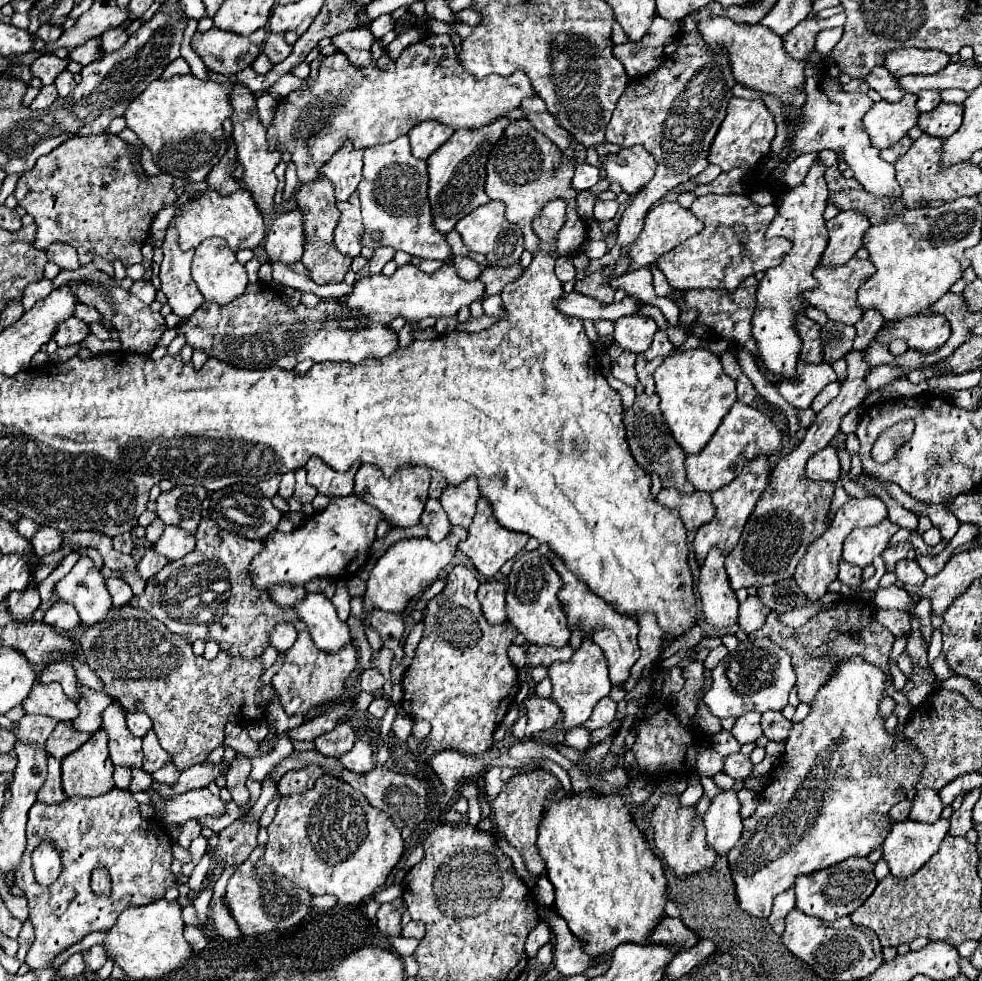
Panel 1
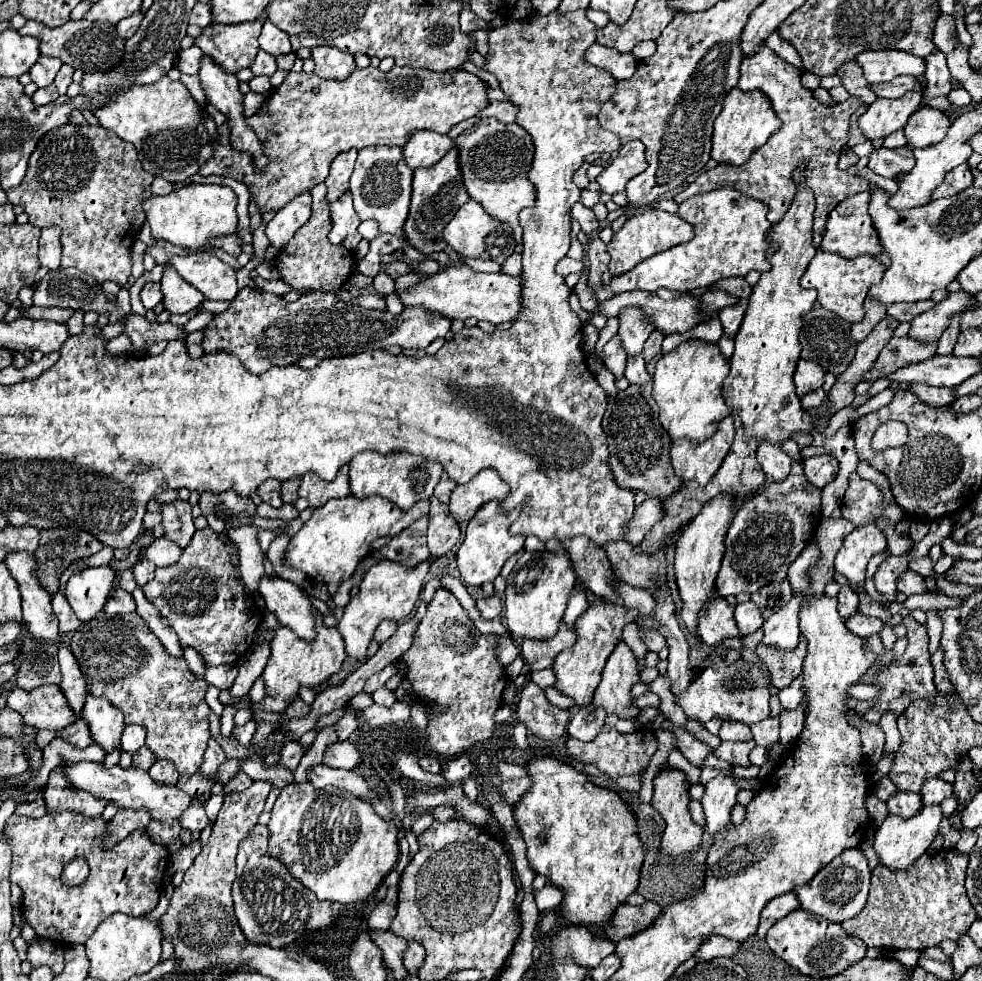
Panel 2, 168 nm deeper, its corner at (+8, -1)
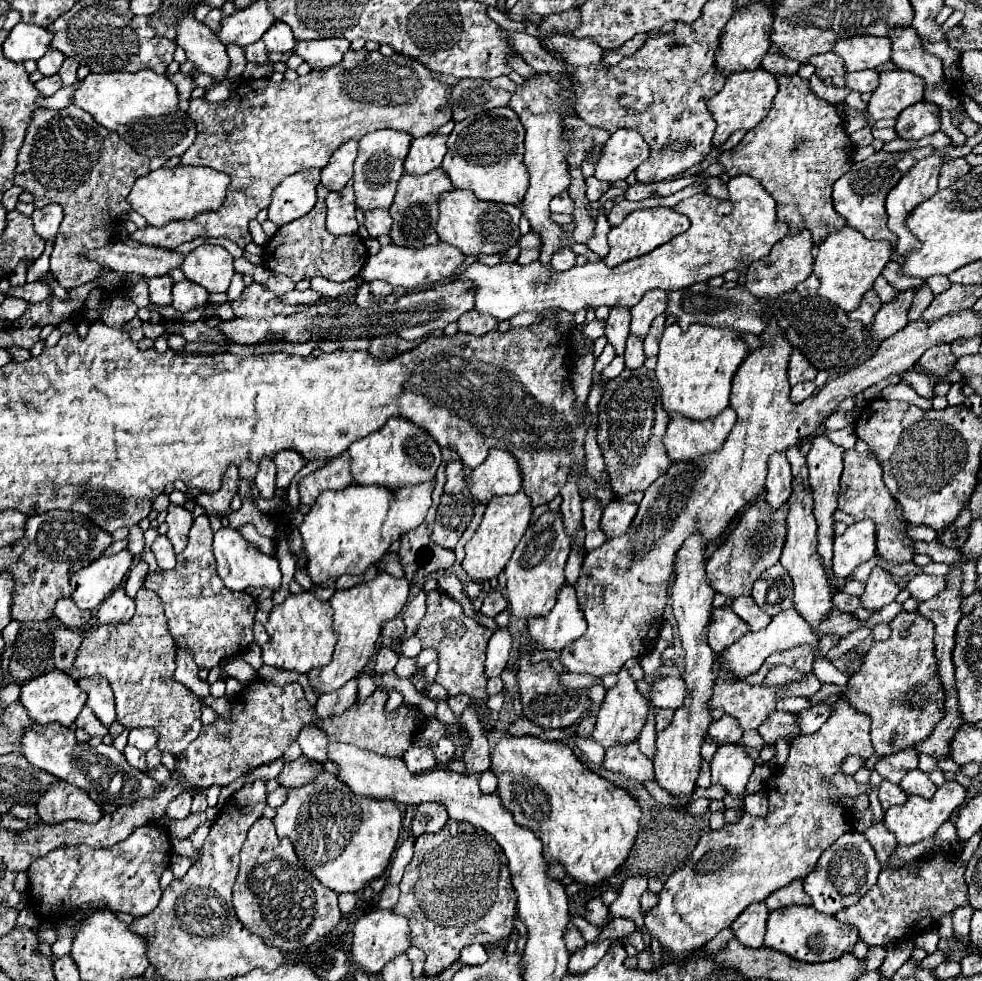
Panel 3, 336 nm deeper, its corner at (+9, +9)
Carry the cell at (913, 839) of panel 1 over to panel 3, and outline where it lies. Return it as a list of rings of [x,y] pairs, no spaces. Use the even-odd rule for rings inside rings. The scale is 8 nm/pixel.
[[[948,781],[946,785],[938,787],[936,795],[932,799],[926,797],[908,797],[908,801],[900,807],[892,807],[886,811],[884,817],[884,825],[888,831],[892,831],[896,835],[898,845],[912,845],[918,843],[930,835],[936,833],[936,829],[948,821],[948,817],[952,815],[952,811],[966,799],[966,789],[958,783],[958,781]]]

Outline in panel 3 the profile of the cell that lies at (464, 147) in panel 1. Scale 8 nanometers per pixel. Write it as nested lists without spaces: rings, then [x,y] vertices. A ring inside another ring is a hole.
[[[434,169],[432,173],[424,173],[424,175],[408,175],[404,173],[404,177],[400,177],[398,181],[398,193],[396,199],[392,203],[392,229],[390,229],[390,237],[396,245],[402,247],[412,247],[412,249],[420,249],[426,245],[436,245],[440,239],[436,235],[436,221],[438,221],[438,203],[442,193],[448,193],[456,189],[452,185],[452,181],[448,181],[448,175],[442,169]]]

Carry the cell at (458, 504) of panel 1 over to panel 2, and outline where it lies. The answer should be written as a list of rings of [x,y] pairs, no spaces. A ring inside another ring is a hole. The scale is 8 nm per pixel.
[[[483,469],[479,475],[475,475],[469,483],[459,485],[453,495],[449,509],[453,511],[453,517],[463,523],[471,521],[481,505],[485,505],[491,499],[503,501],[509,495],[509,485],[499,477],[495,469]]]

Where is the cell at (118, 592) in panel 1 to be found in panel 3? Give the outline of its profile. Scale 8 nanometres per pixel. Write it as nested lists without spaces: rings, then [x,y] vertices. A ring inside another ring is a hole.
[[[118,587],[98,609],[98,623],[114,623],[114,621],[128,621],[134,615],[134,599]]]

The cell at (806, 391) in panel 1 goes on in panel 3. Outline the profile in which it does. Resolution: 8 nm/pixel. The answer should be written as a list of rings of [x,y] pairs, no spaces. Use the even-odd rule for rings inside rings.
[[[794,349],[792,351],[792,357],[790,357],[790,363],[788,363],[788,381],[790,385],[796,385],[800,381],[812,381],[816,377],[816,367],[812,363],[806,361],[806,357]]]

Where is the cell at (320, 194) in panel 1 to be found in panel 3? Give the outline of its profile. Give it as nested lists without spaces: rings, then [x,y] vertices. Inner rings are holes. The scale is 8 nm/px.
[[[318,185],[318,203],[314,205],[314,209],[308,215],[284,225],[282,229],[278,229],[278,233],[272,239],[268,239],[262,253],[262,261],[266,269],[270,269],[272,273],[288,275],[292,281],[312,279],[320,275],[338,283],[354,279],[360,273],[360,269],[364,267],[368,259],[368,251],[362,239],[358,235],[334,237],[326,231],[326,195],[328,193],[330,191],[324,185]]]

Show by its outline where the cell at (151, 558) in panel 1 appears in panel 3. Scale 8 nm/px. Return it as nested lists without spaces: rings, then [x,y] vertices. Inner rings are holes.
[[[140,559],[140,561],[130,569],[128,579],[126,579],[126,585],[124,585],[124,589],[126,589],[126,593],[128,593],[130,597],[134,597],[136,591],[142,587],[146,573],[148,573],[148,563],[142,561],[142,559]]]

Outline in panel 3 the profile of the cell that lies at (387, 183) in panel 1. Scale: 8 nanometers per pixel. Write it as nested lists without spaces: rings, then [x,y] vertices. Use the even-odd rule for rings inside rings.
[[[372,131],[358,143],[358,157],[354,161],[354,193],[356,207],[364,213],[374,209],[388,209],[396,197],[398,179],[404,173],[404,159],[412,137],[404,131]]]

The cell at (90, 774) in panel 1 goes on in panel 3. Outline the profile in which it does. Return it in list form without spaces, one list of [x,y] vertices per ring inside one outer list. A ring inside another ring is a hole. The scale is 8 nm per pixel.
[[[56,781],[56,785],[40,797],[36,807],[44,823],[62,823],[68,819],[96,823],[102,817],[100,805],[92,801],[84,789],[76,789],[66,781]]]

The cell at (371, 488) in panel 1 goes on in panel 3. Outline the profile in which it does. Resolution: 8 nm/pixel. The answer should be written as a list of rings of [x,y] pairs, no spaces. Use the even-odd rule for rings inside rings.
[[[392,417],[380,431],[374,431],[358,441],[354,441],[348,449],[350,453],[350,469],[352,477],[360,485],[380,485],[386,489],[400,489],[408,485],[420,485],[424,481],[432,481],[436,469],[442,463],[442,453],[436,441],[416,425],[410,425],[406,419]]]

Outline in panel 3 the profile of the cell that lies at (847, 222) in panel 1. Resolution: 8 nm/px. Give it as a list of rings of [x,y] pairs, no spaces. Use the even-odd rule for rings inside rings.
[[[876,151],[868,159],[854,163],[852,169],[842,175],[836,185],[834,185],[834,209],[836,213],[846,221],[848,227],[860,231],[866,239],[884,239],[890,241],[892,249],[896,249],[898,237],[888,229],[886,225],[886,209],[884,209],[884,199],[886,193],[896,187],[900,179],[900,171],[896,169],[896,153],[886,153],[886,151]]]

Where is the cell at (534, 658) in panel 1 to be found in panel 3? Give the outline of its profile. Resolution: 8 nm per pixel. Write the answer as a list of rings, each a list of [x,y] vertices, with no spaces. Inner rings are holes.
[[[564,585],[558,593],[554,609],[546,617],[528,619],[528,635],[532,645],[540,649],[560,651],[572,641],[576,641],[586,631],[586,619],[580,613],[576,591],[570,585]]]

